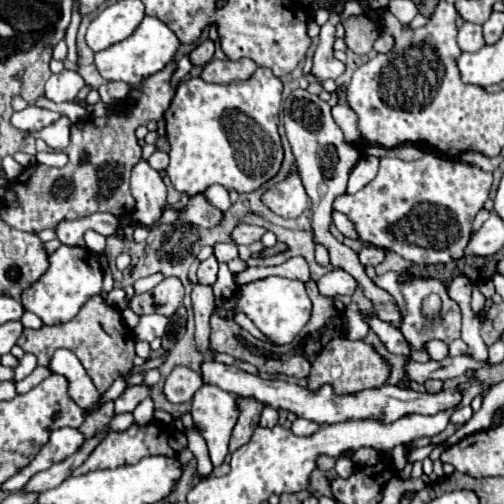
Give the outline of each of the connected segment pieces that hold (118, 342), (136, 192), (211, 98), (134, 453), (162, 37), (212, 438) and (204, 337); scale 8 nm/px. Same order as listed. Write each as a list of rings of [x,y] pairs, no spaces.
[[[94,295],[86,301],[86,305],[80,309],[80,313],[68,323],[42,325],[40,329],[24,329],[18,339],[18,345],[24,351],[34,353],[38,359],[38,365],[48,365],[48,361],[56,349],[60,349],[60,347],[70,349],[80,359],[84,369],[88,371],[96,389],[100,393],[106,393],[116,377],[130,371],[130,367],[134,366],[133,360],[136,352],[132,333],[129,328],[122,325],[120,311],[110,307],[102,299],[102,295]]]
[[[140,161],[132,169],[130,177],[132,195],[136,199],[136,207],[132,217],[142,225],[156,225],[162,217],[166,205],[166,185],[156,169],[152,169],[146,161]]]
[[[258,67],[256,73],[248,79],[248,81],[238,81],[238,83],[228,83],[228,85],[214,85],[214,83],[206,83],[202,79],[188,79],[186,83],[182,81],[176,89],[176,95],[168,107],[168,111],[164,113],[164,121],[166,121],[166,139],[170,143],[170,165],[166,169],[172,185],[178,189],[178,191],[186,191],[188,195],[198,195],[198,193],[204,193],[210,185],[218,183],[218,185],[224,185],[228,191],[236,189],[238,193],[250,193],[250,191],[256,191],[258,187],[262,187],[264,183],[268,183],[272,177],[278,175],[280,171],[280,165],[282,165],[282,159],[284,159],[284,149],[282,149],[282,141],[280,141],[280,135],[278,135],[278,113],[280,113],[280,79],[276,79],[272,75],[270,69],[264,69],[264,67]]]
[[[148,423],[146,427],[130,425],[126,431],[110,431],[98,443],[98,449],[94,449],[94,453],[90,453],[90,457],[78,469],[74,469],[74,477],[96,471],[96,469],[116,469],[122,465],[134,465],[148,455],[166,455],[166,457],[174,455],[174,451],[168,447],[168,431],[160,427],[158,423]]]
[[[144,17],[140,27],[128,39],[96,53],[94,63],[106,81],[124,81],[130,87],[134,87],[134,85],[140,85],[142,81],[146,81],[146,77],[164,69],[170,61],[174,61],[178,47],[180,47],[180,41],[174,35],[174,31],[170,31],[162,21],[158,21],[154,17]]]
[[[204,384],[192,397],[194,425],[206,439],[214,467],[220,467],[228,455],[228,441],[238,413],[238,397],[214,385]]]
[[[198,283],[192,289],[192,309],[196,319],[196,343],[200,353],[206,359],[212,359],[212,353],[208,351],[208,337],[210,337],[210,317],[214,313],[214,295],[212,285]]]

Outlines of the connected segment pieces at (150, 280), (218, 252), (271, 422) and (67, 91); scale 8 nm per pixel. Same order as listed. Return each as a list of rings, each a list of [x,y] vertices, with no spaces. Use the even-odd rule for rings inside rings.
[[[154,273],[154,275],[150,275],[150,277],[138,279],[138,281],[134,283],[134,289],[136,289],[136,293],[144,293],[144,291],[150,291],[152,287],[156,287],[160,281],[162,281],[162,275],[160,275],[160,273]]]
[[[216,243],[214,245],[214,257],[220,263],[228,263],[228,261],[232,261],[232,259],[238,257],[238,249],[232,243]]]
[[[266,405],[266,409],[262,411],[262,417],[260,417],[260,425],[262,427],[274,427],[278,423],[278,411],[270,405]]]
[[[64,69],[58,75],[52,75],[46,81],[44,87],[44,97],[54,101],[54,103],[64,103],[64,101],[74,101],[78,91],[84,87],[84,79],[76,71]]]

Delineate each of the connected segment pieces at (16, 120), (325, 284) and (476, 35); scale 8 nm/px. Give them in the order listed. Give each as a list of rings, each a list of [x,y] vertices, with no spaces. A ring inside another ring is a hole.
[[[28,107],[24,111],[18,111],[12,115],[12,125],[22,129],[22,131],[42,131],[44,127],[56,123],[60,119],[60,113],[56,111],[48,111],[48,109],[40,109],[40,107]]]
[[[334,269],[332,273],[324,275],[318,281],[318,289],[324,297],[352,295],[356,287],[358,287],[358,281],[354,281],[354,277],[350,277],[350,273],[346,273],[344,269]]]
[[[464,23],[458,29],[458,47],[462,51],[476,53],[478,49],[482,49],[482,45],[484,45],[484,37],[482,37],[482,27],[480,25]]]

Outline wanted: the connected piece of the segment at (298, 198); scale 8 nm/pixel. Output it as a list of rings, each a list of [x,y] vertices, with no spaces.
[[[294,171],[286,181],[270,187],[262,195],[262,201],[280,217],[298,217],[310,207],[310,199],[304,191],[298,171]]]

